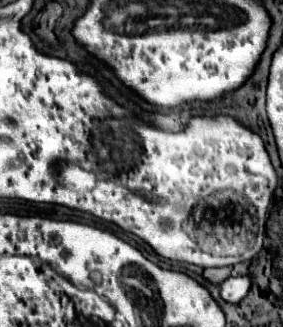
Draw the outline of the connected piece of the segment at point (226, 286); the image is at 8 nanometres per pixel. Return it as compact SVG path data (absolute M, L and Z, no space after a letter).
M230 277L220 285L220 297L228 303L238 303L248 293L248 277Z

